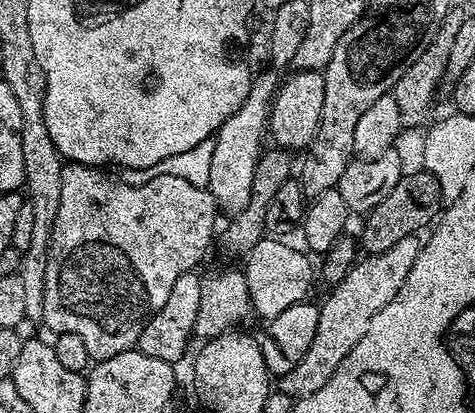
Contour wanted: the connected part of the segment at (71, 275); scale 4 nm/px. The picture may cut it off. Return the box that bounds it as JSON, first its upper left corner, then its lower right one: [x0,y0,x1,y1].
[43,162,218,359]

